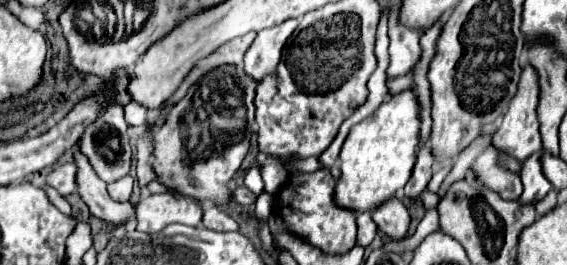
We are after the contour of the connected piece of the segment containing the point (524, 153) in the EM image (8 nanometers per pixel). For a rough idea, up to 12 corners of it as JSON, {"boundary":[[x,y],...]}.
{"boundary":[[525,66],[493,146],[525,162],[539,152],[537,76]]}

